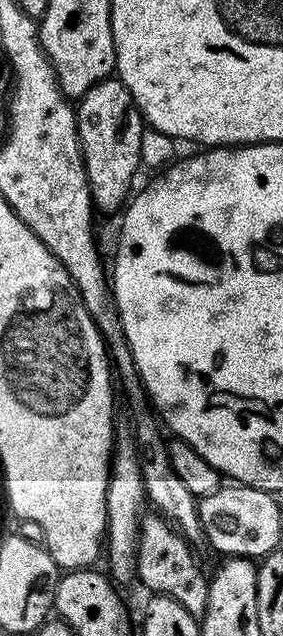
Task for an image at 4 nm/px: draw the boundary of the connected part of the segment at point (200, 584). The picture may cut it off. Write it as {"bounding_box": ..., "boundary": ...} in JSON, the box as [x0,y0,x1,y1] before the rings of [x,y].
{"bounding_box":[136,515,208,620],"boundary":[[[152,515],[153,517],[144,516],[139,523],[136,542],[136,576],[138,582],[143,583],[152,594],[169,596],[171,599],[184,605],[185,609],[189,609],[190,615],[202,620],[205,609],[208,607],[208,576],[203,575],[199,566],[195,561],[194,550],[187,540],[175,531],[174,527],[167,522],[162,516]]]}

